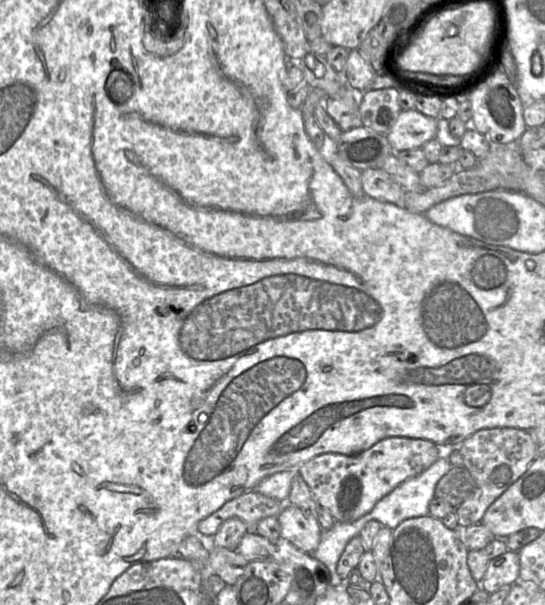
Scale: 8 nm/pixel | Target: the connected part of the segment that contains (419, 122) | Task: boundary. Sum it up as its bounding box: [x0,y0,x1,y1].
[386,108,437,152]

